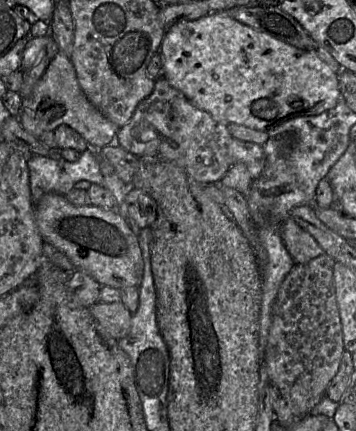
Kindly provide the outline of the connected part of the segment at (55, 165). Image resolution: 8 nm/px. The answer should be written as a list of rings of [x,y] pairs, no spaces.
[[[88,148],[76,162],[57,161],[48,155],[31,156],[27,162],[33,204],[49,192],[66,196],[81,180],[99,185],[104,182],[94,149]]]

